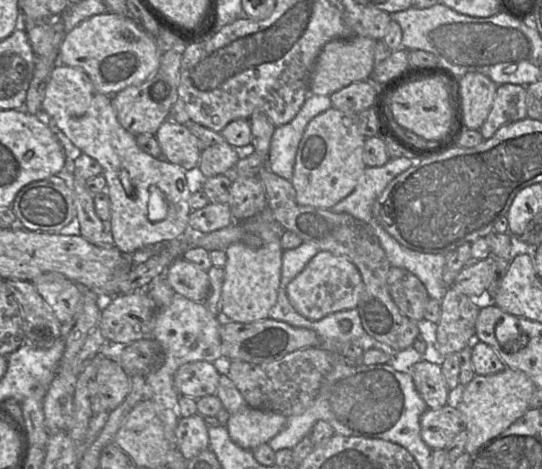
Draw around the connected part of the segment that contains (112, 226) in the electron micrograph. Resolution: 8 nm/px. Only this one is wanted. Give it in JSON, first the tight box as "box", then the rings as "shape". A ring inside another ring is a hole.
{"box":[41,65,192,254],"shape":[[[61,65],[52,69],[41,115],[61,130],[80,152],[101,165],[111,203],[111,216],[106,224],[113,244],[123,254],[133,254],[147,246],[171,241],[189,230],[192,209],[186,170],[142,151],[136,143],[136,136],[119,123],[111,96],[97,91],[82,68]],[[151,185],[158,187],[166,196],[169,214],[163,221],[152,222],[148,217]]]}

